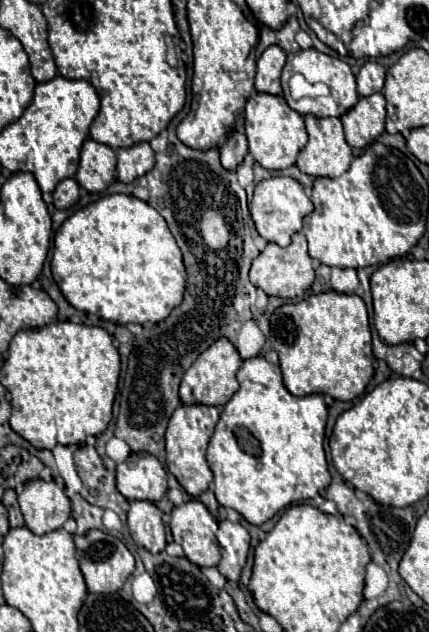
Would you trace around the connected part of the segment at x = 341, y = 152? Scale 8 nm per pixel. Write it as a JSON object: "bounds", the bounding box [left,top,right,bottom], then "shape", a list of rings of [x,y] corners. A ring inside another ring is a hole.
{"bounds":[297,117,353,177],"shape":[[[305,117],[309,133],[307,145],[299,151],[297,167],[313,177],[339,177],[353,159],[353,151],[345,141],[341,121],[337,117]]]}

